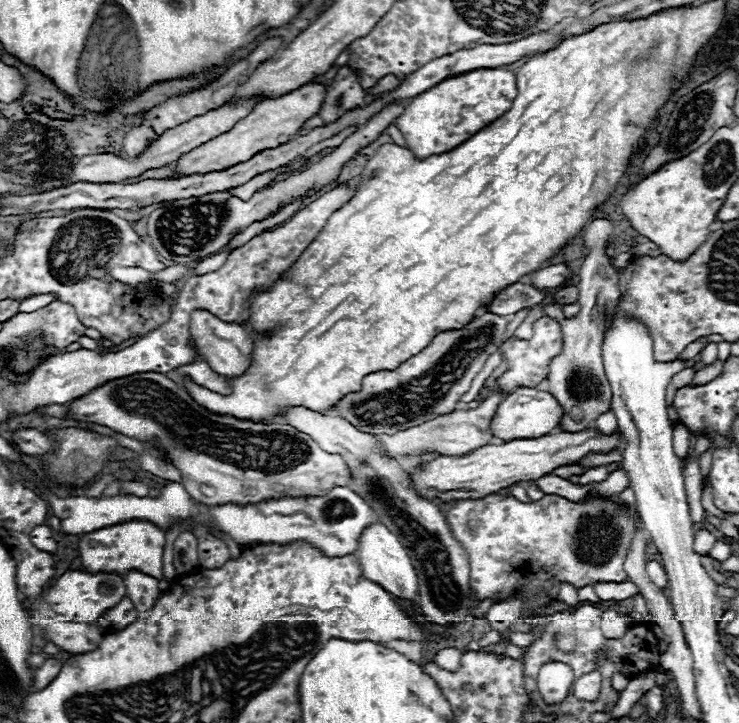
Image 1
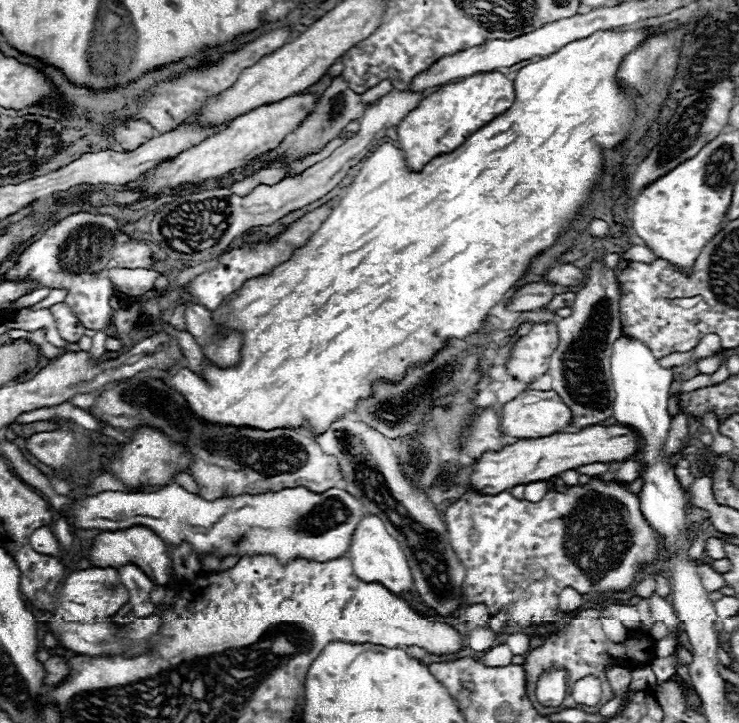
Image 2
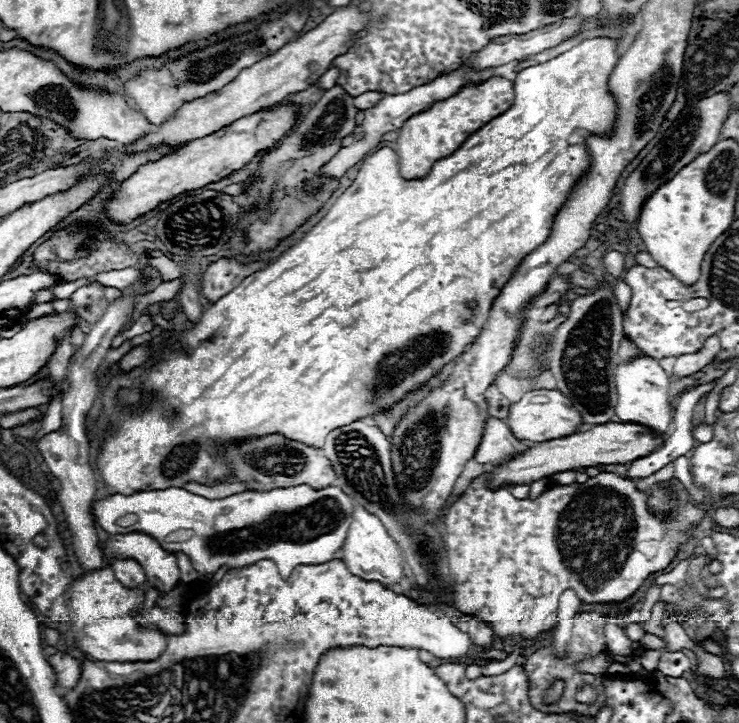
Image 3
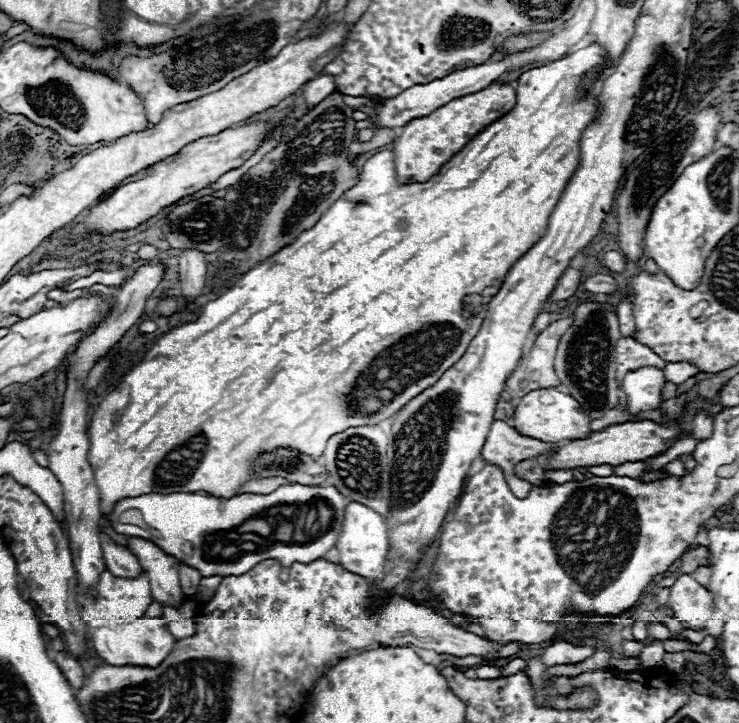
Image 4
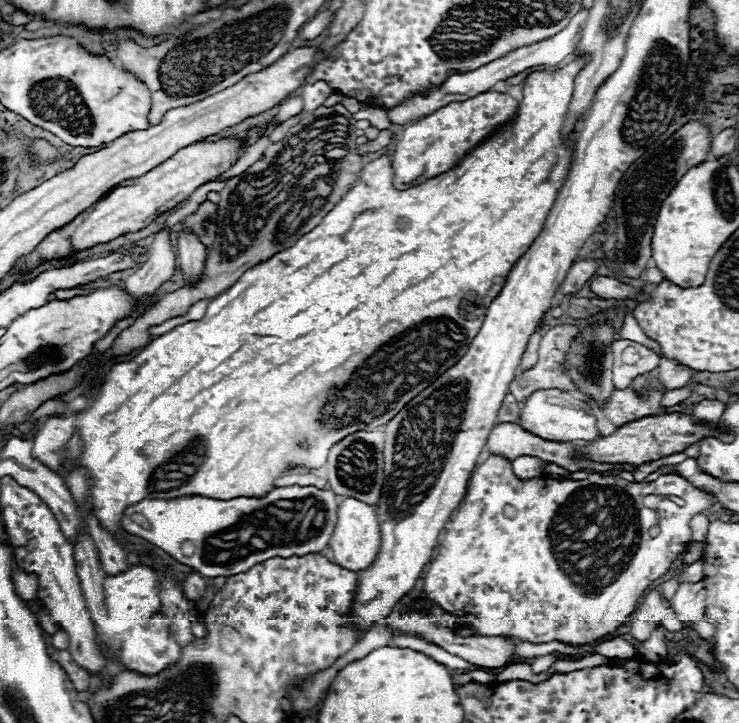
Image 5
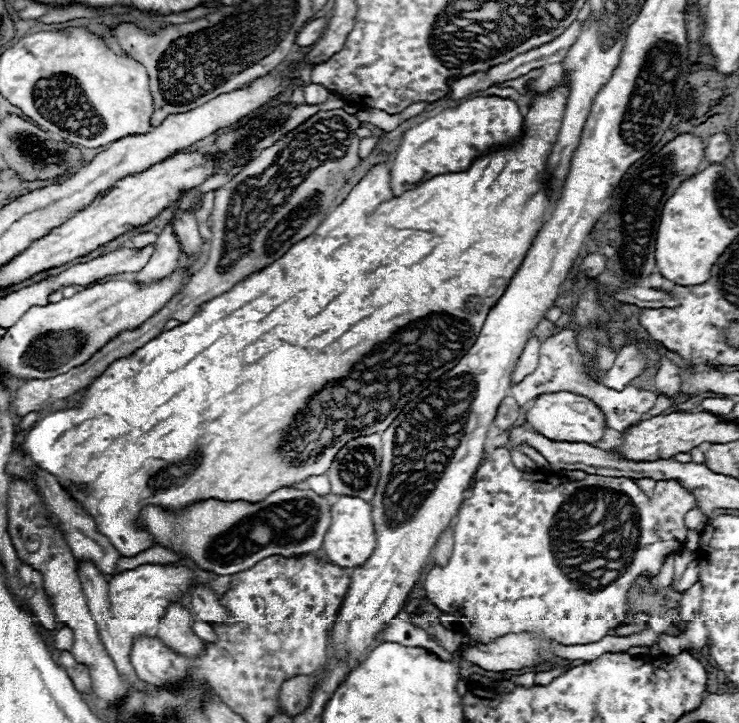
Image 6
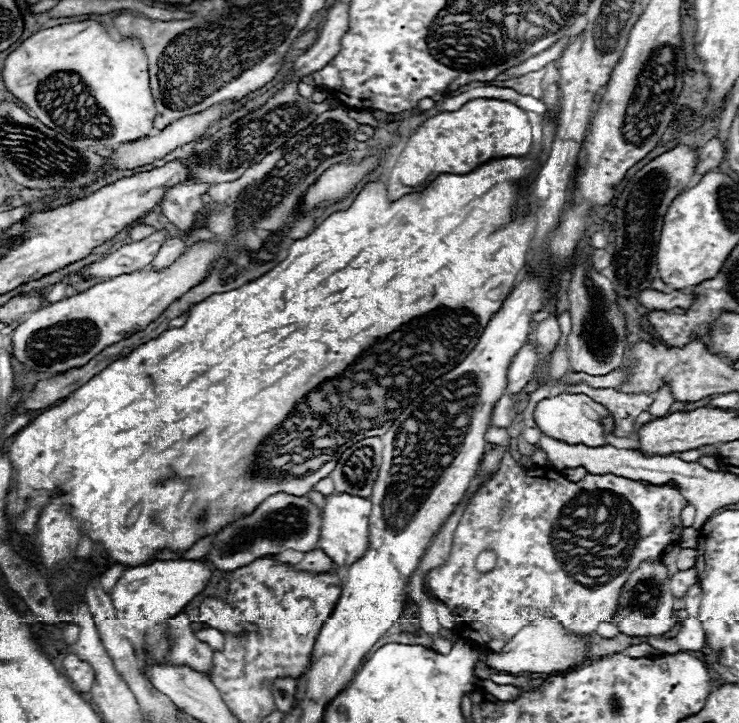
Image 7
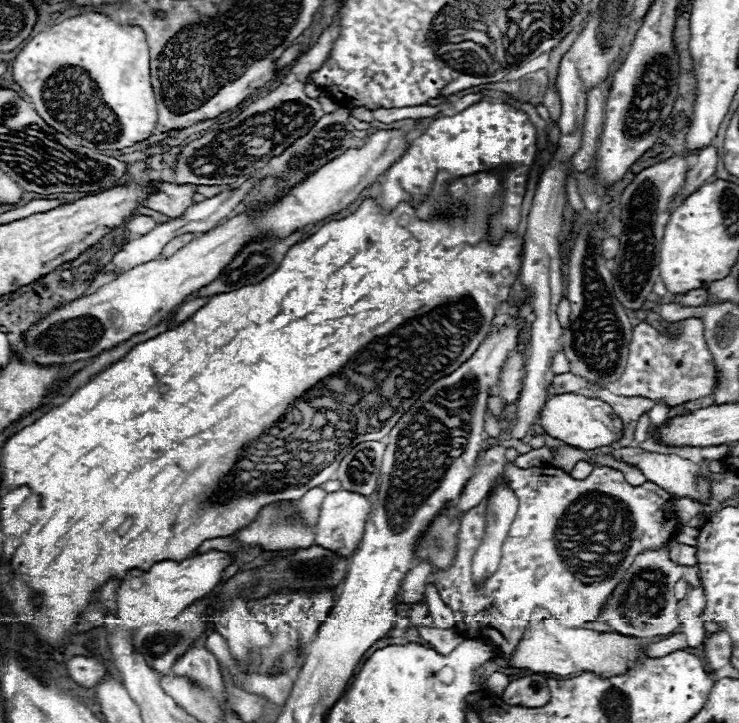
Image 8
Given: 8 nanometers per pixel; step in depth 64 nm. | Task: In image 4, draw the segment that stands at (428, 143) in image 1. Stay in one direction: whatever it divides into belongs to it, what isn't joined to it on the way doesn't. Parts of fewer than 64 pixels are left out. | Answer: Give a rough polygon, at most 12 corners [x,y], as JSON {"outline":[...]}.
{"outline":[[510,84],[410,120],[394,144],[398,182],[432,178],[516,104]]}

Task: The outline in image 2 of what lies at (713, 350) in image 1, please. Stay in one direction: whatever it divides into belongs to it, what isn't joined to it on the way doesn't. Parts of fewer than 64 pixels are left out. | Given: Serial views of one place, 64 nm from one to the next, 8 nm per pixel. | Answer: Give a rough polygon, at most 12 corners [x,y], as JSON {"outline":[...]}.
{"outline":[[719,355],[698,362],[698,374],[713,374],[720,366]]}

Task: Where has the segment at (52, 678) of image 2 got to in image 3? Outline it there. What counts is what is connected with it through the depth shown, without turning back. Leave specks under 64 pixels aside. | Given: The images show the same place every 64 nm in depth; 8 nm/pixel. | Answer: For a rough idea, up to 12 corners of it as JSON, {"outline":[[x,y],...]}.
{"outline":[[66,652],[48,658],[58,686],[74,688],[80,682],[80,662]]}

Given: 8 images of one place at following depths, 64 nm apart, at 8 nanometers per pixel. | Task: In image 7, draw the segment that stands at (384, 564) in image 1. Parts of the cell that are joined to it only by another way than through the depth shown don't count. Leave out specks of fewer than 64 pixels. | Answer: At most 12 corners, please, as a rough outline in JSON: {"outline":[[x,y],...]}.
{"outline":[[326,496],[318,546],[350,566],[368,548],[370,500]]}

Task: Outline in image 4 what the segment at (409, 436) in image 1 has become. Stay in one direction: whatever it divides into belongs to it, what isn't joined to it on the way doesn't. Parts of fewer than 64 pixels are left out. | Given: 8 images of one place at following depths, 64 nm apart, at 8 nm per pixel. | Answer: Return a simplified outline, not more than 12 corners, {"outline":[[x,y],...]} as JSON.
{"outline":[[494,420],[482,450],[502,464],[512,492],[525,498],[532,484],[513,475],[514,464],[552,452],[556,444],[520,434]]}

